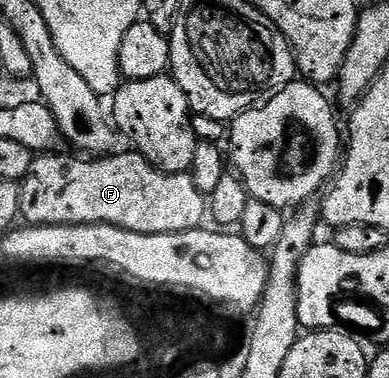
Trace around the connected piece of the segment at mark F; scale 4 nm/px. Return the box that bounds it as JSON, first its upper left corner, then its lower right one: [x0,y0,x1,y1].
[19,152,206,234]

